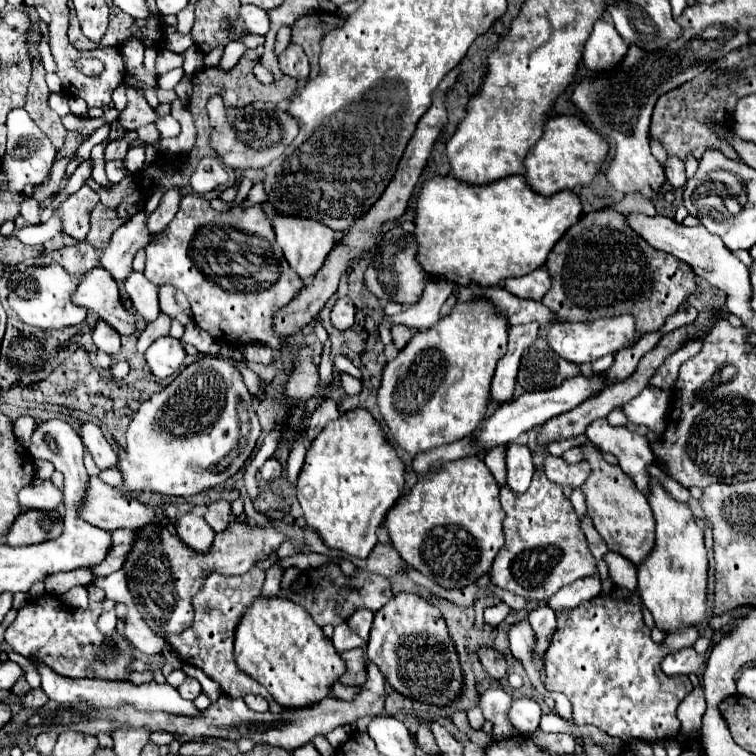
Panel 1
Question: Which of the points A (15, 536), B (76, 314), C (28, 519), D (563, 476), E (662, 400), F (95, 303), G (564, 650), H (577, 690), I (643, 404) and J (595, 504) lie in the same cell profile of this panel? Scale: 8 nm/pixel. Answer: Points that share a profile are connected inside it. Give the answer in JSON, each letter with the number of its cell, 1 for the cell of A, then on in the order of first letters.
{"A":1,"B":2,"C":1,"D":3,"E":4,"F":5,"G":6,"H":6,"I":4,"J":7}

